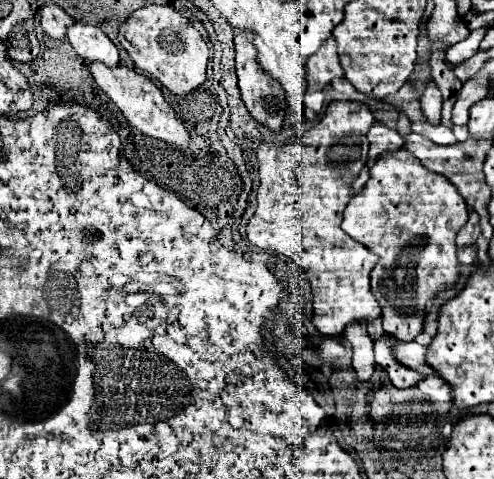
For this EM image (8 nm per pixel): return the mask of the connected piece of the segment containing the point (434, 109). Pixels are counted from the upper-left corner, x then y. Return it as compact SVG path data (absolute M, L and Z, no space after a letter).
M423 94L421 96L421 110L423 114L427 116L427 120L431 124L439 124L439 118L441 118L441 94Z

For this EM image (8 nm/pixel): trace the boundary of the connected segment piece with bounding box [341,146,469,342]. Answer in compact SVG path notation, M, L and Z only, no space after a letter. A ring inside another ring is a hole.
M401 146L393 152L383 152L369 168L369 180L361 192L357 192L345 208L341 228L357 242L365 244L379 256L377 266L371 272L371 288L383 310L383 330L397 336L401 342L411 342L423 328L427 304L445 288L453 286L459 276L455 236L467 222L467 204L457 188L437 172L427 170L419 160Z

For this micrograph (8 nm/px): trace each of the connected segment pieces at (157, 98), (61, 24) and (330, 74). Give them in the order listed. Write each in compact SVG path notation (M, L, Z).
M95 62L89 66L97 86L117 104L117 108L123 112L123 116L129 120L131 126L135 126L139 132L143 132L145 136L163 140L175 148L183 148L189 146L191 134L185 128L185 124L175 116L175 110L167 104L167 100L163 98L161 88L147 76L137 74L135 70L129 70L125 66L117 66L117 68L107 68L101 62Z
M45 6L41 10L41 26L45 30L45 34L53 40L63 40L65 34L67 34L67 28L73 24L75 20L65 12L61 10L59 6Z
M327 38L307 62L307 90L323 90L327 84L331 84L331 80L341 76L343 70L339 64L337 44L333 38Z

